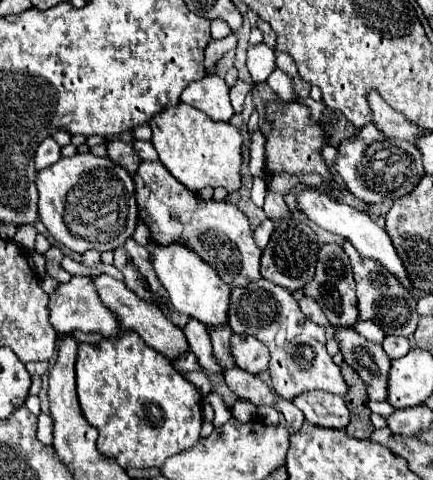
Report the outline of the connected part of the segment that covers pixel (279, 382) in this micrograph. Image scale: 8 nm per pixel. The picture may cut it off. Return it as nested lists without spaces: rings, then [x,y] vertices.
[[[258,279],[246,287],[232,289],[228,323],[234,333],[254,335],[270,349],[270,377],[278,397],[294,401],[306,391],[328,391],[340,397],[348,393],[350,387],[342,377],[340,367],[326,351],[326,327],[312,323],[284,287],[278,287],[268,279]]]

